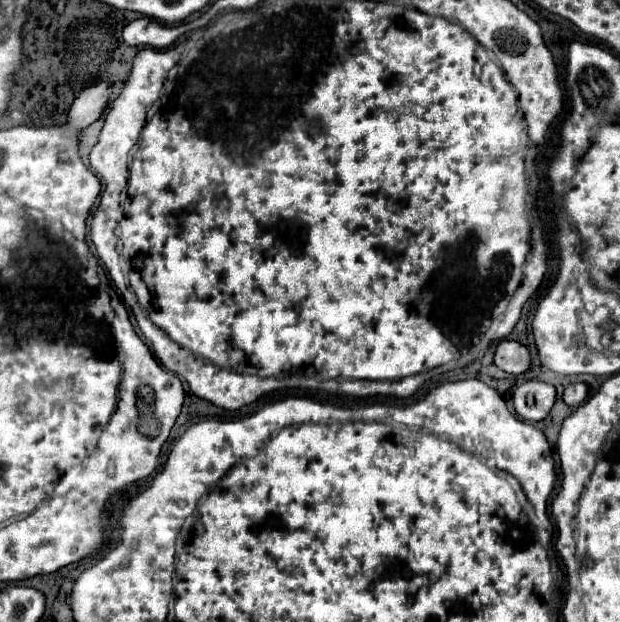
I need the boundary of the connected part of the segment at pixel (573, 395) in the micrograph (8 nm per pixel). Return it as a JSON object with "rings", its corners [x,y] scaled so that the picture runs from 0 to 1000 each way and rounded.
{"rings":[[[919,616],[919,619],[913,619],[910,635],[906,635],[910,648],[919,651],[919,654],[935,651],[945,641],[945,629],[948,629],[948,622],[942,616]]]}

